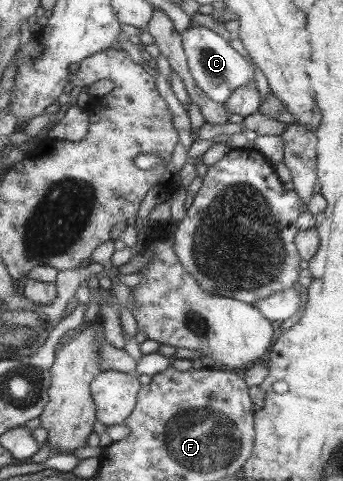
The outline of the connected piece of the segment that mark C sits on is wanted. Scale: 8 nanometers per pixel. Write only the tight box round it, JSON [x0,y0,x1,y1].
[181,25,254,104]

